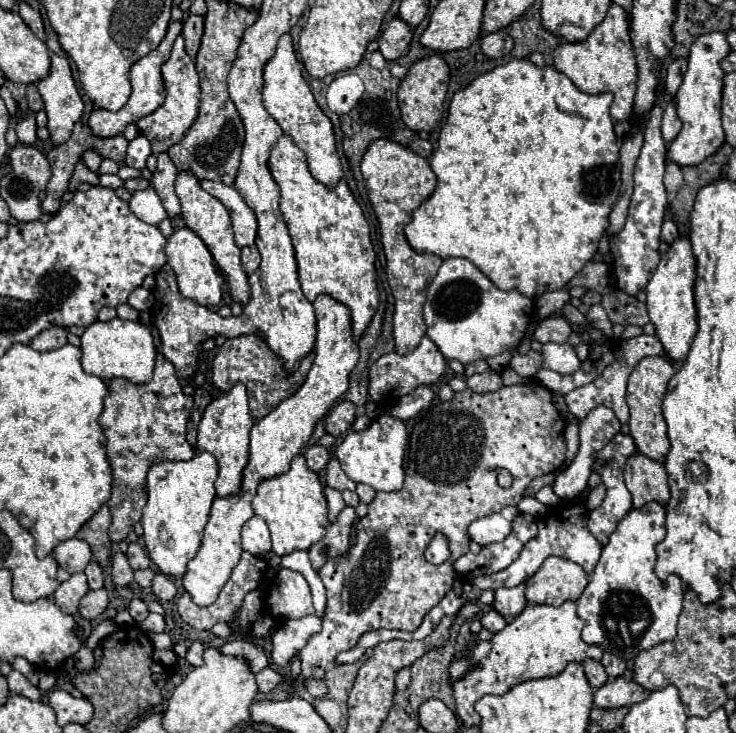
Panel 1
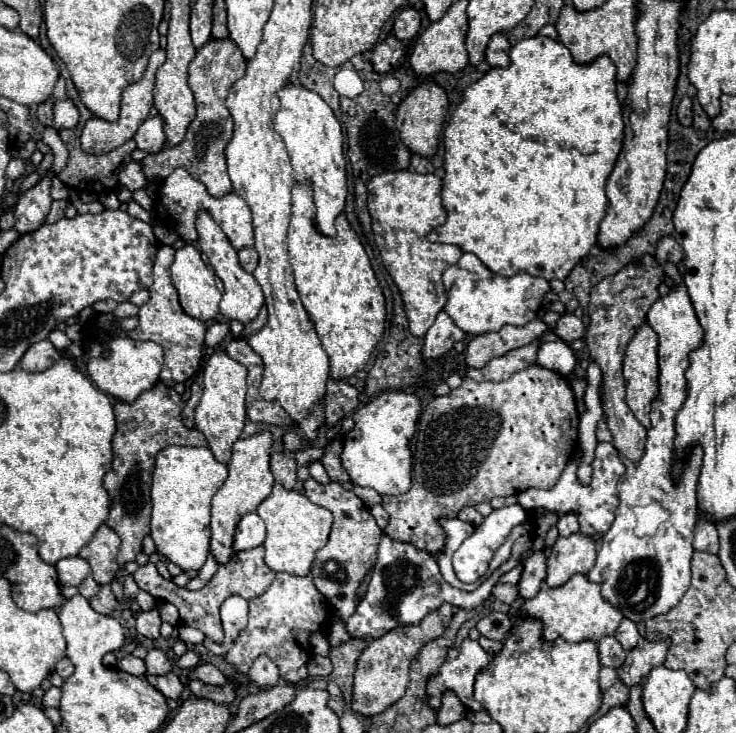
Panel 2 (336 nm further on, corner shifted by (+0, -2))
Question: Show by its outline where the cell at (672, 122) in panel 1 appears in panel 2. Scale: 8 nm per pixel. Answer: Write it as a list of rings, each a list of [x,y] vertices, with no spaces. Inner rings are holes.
[[[685,96],[677,108],[677,118],[683,126],[691,126],[693,124],[693,102],[689,96]]]

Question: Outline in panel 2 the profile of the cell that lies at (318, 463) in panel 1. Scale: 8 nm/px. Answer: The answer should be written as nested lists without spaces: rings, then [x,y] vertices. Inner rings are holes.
[[[271,452],[271,472],[273,472],[275,480],[279,484],[283,484],[287,490],[291,490],[297,482],[295,470],[297,470],[297,464],[295,464],[295,458],[291,454]]]

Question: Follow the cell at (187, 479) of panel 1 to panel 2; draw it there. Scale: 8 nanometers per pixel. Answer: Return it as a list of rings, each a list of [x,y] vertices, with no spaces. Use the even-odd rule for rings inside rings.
[[[167,446],[155,458],[151,486],[151,538],[155,540],[157,552],[185,572],[199,572],[207,560],[211,540],[211,498],[223,486],[225,478],[227,466],[217,462],[209,448]]]

